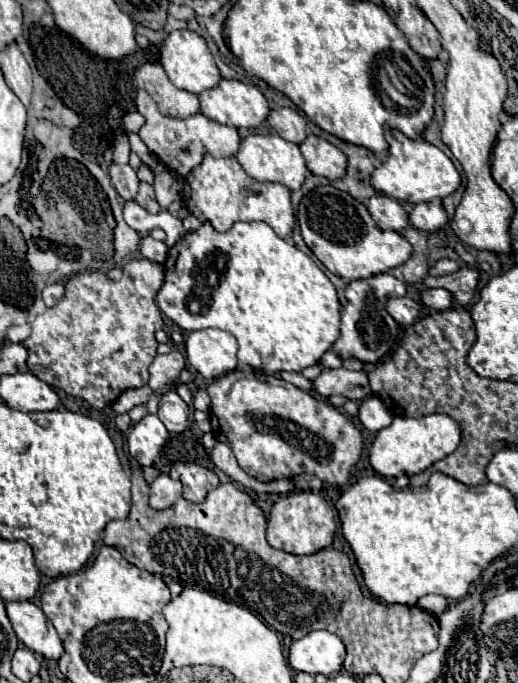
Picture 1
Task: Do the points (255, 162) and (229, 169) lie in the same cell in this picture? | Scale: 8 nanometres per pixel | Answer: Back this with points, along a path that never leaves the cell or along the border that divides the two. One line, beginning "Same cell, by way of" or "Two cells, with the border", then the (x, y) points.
Two cells, with the border (235, 157), (246, 171), (246, 174), (249, 174), (254, 180), (282, 184), (282, 186), (286, 186), (291, 191)

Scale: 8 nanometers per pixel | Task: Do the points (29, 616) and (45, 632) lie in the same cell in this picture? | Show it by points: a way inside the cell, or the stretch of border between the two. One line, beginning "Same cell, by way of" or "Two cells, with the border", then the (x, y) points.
Same cell, by way of (34, 625)

